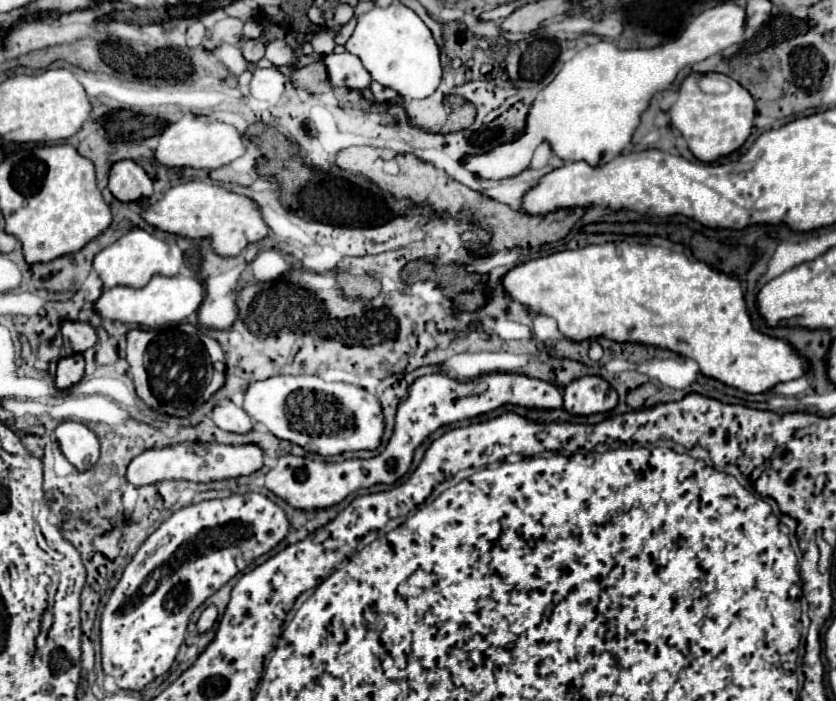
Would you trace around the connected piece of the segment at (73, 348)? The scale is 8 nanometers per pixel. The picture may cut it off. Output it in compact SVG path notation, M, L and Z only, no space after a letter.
M64 321L62 323L62 339L64 339L64 349L68 355L84 353L86 349L94 347L98 343L96 331L92 329L90 323L82 321Z

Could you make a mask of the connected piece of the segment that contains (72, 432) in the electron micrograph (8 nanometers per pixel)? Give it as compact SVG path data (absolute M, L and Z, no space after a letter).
M64 421L54 431L62 455L78 469L88 471L100 457L100 443L92 429L84 423Z

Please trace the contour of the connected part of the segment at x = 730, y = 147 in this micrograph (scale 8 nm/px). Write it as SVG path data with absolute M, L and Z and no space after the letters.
M690 75L684 79L684 83L678 91L678 101L670 109L672 125L682 133L690 151L700 161L712 163L724 155L738 151L752 133L754 117L756 117L754 99L740 83L734 81L732 85L734 87L722 95L702 93L696 83L696 75Z

